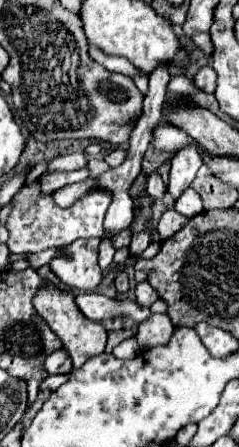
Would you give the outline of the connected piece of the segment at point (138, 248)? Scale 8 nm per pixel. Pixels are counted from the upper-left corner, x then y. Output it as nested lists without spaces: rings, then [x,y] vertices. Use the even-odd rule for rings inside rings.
[[[139,232],[139,234],[133,234],[133,238],[131,238],[131,244],[129,244],[129,248],[131,248],[131,256],[137,256],[137,254],[141,254],[147,246],[149,246],[149,234],[147,232]]]

